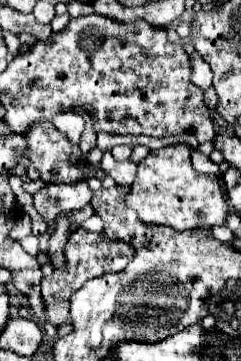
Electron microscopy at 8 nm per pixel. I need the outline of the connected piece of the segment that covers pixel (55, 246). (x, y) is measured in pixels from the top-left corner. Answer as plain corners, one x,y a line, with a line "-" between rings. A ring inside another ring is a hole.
60,213
58,215
58,225
48,241
48,247
50,247
50,261
56,265
56,267
62,267
64,263
64,247
66,247
66,241
68,241
68,225
70,221
66,219
66,213

